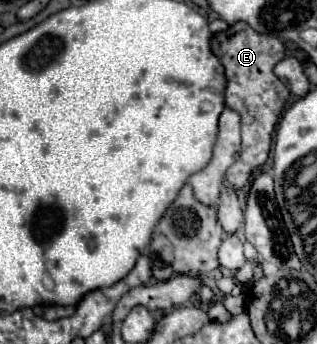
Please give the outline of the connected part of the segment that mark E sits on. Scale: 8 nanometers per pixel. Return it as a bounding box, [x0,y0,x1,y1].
[211,22,291,188]

